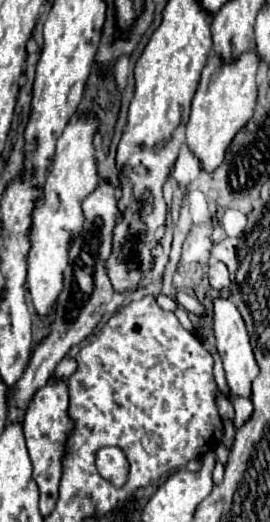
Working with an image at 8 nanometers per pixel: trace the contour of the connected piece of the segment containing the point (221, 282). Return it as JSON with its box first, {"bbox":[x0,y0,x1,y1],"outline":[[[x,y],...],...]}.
{"bbox":[209,262,229,290],"outline":[[[223,262],[211,264],[209,284],[211,284],[211,288],[215,288],[215,290],[225,290],[225,288],[229,288],[229,272],[227,272],[227,266],[225,266]]]}

